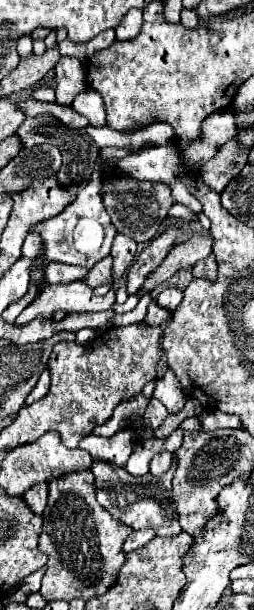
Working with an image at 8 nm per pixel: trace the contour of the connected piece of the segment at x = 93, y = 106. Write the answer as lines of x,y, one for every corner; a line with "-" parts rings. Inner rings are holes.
83,90
75,102
73,102
73,108
83,114
91,126
105,126
105,106
103,106
103,100
101,96
95,92
95,90

